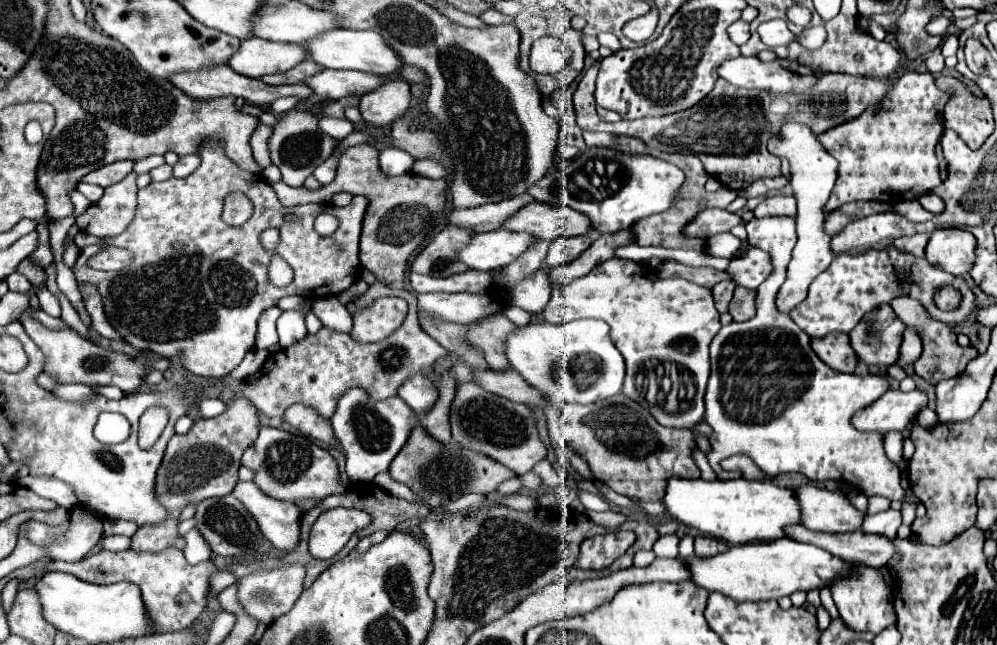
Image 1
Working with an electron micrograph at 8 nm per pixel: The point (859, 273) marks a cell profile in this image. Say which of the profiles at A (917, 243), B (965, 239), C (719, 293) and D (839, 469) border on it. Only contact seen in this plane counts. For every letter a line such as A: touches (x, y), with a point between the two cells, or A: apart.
A: touches (907, 251)
B: touches (941, 269)
C: apart
D: touches (798, 326)

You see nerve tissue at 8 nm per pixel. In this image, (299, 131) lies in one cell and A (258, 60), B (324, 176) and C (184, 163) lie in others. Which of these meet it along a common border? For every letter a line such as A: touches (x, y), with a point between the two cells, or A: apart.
A: apart
B: touches (323, 161)
C: apart

